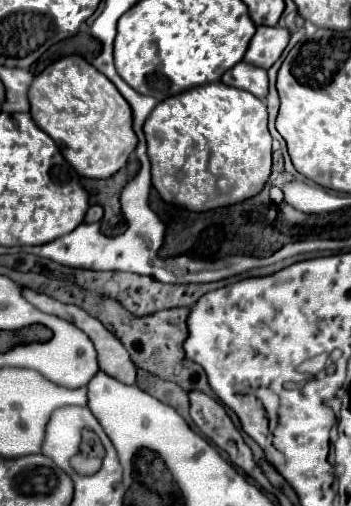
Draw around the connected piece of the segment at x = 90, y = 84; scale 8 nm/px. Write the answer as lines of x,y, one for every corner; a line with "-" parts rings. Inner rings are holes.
67,55
45,67
29,87
29,103
37,127
61,145
63,157
83,177
111,177
127,163
137,145
129,103
105,75
79,55

